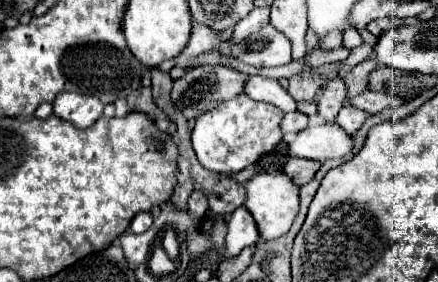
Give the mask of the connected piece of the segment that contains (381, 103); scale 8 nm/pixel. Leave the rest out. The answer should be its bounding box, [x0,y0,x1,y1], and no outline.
[350,90,406,114]

